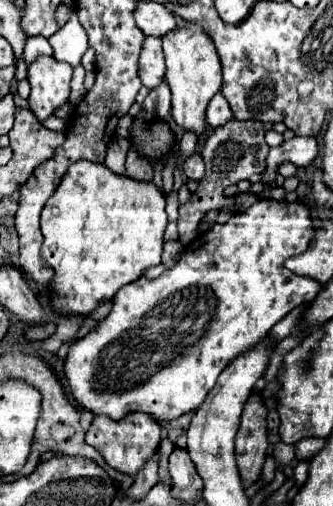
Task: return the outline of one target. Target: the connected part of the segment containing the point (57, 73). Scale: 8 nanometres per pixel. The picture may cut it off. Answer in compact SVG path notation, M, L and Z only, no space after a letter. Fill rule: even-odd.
M39 55L27 67L27 81L31 85L27 101L37 119L51 117L59 105L69 101L71 71L71 65L45 55Z

